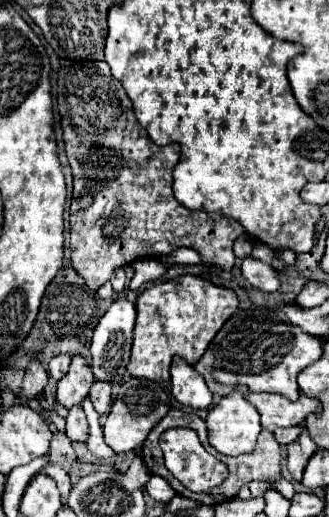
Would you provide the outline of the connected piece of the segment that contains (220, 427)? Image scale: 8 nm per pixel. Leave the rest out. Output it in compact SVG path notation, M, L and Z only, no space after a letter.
M231 392L221 398L221 402L209 410L207 418L207 434L209 434L209 444L227 456L239 456L239 454L249 454L255 448L255 440L261 432L259 424L259 414L253 404L247 402L247 398L241 392Z

